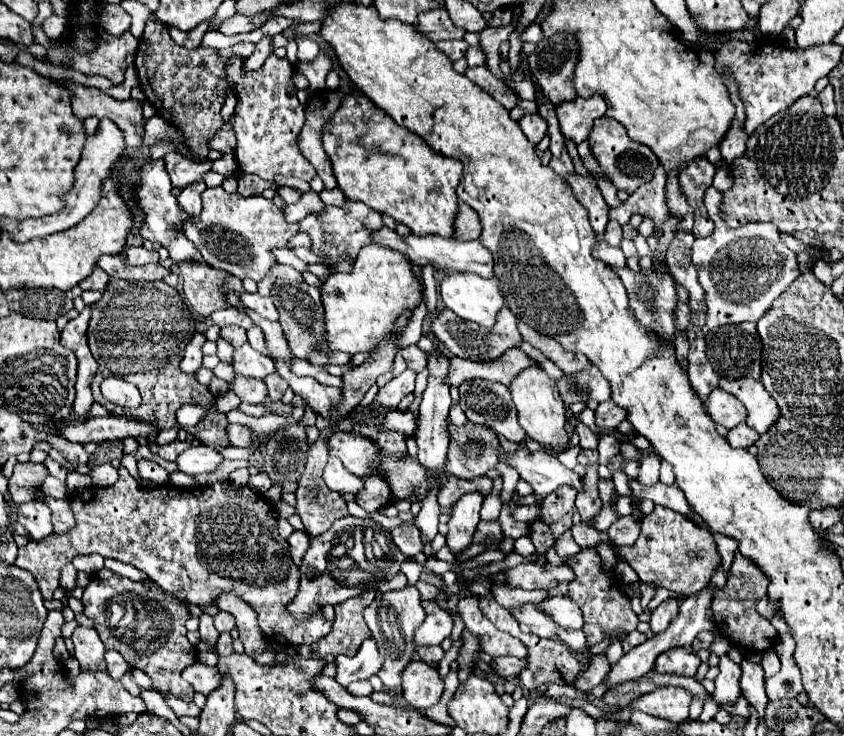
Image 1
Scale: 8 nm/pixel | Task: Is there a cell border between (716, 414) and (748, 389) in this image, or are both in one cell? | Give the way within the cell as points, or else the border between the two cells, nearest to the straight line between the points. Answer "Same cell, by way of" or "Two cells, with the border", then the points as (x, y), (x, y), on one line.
Two cells, with the border (719, 387), (732, 393), (732, 396), (737, 397), (743, 403), (744, 408), (747, 410), (746, 422)

